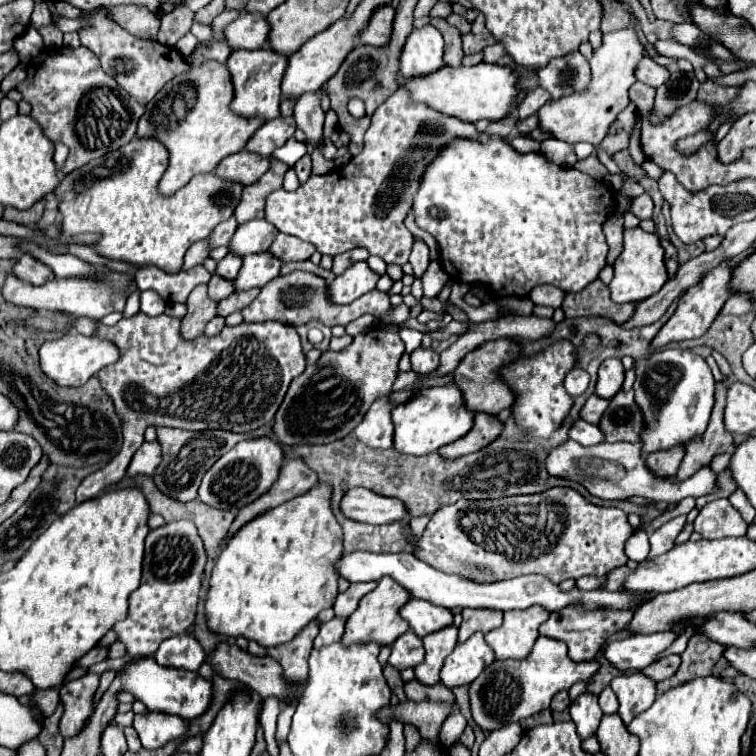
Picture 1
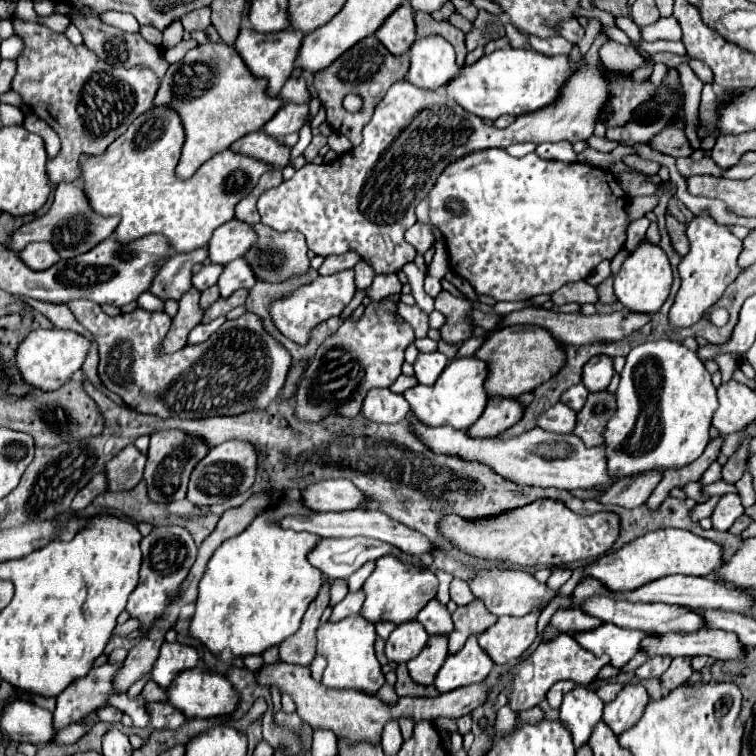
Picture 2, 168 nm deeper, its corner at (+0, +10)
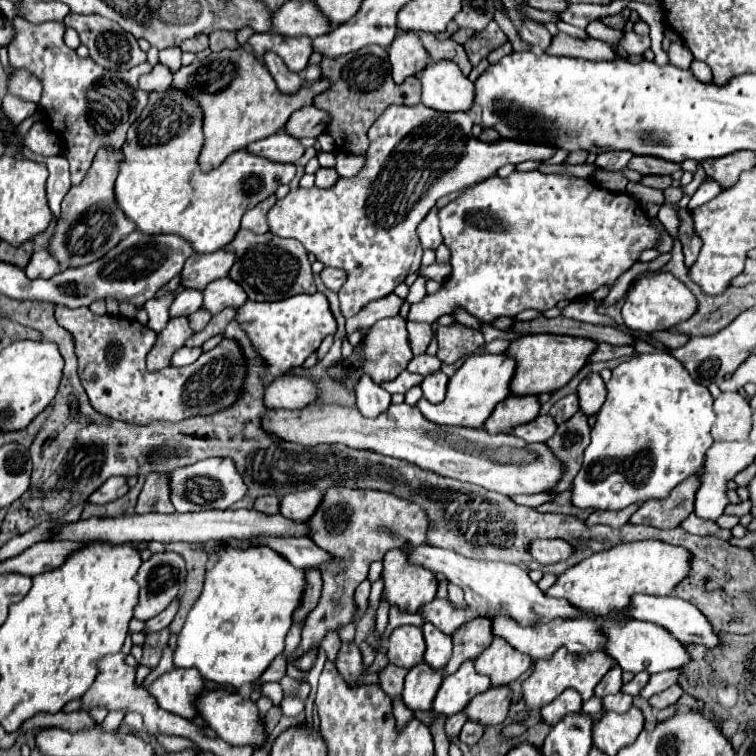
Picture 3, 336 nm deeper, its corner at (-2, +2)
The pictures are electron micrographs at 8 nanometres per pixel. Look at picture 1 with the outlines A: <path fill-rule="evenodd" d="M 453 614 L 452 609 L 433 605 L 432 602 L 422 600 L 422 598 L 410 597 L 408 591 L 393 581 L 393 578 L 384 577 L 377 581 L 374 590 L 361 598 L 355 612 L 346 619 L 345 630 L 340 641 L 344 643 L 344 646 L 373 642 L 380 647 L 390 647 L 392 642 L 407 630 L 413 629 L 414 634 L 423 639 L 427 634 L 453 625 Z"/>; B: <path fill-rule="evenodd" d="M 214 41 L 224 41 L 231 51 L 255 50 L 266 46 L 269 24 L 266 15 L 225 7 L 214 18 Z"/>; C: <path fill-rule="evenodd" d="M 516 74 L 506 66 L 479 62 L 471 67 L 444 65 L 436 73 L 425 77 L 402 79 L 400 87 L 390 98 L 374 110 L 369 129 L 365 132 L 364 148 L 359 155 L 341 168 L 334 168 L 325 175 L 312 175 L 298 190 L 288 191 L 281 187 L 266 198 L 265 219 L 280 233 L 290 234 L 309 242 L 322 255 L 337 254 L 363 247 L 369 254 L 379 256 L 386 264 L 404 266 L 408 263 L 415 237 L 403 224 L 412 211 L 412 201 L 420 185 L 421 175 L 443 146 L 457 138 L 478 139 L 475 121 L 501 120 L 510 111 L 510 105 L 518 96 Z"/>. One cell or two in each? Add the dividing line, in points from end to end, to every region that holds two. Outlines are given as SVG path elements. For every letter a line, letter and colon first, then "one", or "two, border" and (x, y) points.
A: two, border (410, 597), (399, 609), (399, 614), (410, 628)
B: two, border (242, 11), (222, 30), (221, 36), (224, 40)
C: two, border (399, 87), (403, 88), (413, 101), (422, 102), (441, 113), (472, 123)

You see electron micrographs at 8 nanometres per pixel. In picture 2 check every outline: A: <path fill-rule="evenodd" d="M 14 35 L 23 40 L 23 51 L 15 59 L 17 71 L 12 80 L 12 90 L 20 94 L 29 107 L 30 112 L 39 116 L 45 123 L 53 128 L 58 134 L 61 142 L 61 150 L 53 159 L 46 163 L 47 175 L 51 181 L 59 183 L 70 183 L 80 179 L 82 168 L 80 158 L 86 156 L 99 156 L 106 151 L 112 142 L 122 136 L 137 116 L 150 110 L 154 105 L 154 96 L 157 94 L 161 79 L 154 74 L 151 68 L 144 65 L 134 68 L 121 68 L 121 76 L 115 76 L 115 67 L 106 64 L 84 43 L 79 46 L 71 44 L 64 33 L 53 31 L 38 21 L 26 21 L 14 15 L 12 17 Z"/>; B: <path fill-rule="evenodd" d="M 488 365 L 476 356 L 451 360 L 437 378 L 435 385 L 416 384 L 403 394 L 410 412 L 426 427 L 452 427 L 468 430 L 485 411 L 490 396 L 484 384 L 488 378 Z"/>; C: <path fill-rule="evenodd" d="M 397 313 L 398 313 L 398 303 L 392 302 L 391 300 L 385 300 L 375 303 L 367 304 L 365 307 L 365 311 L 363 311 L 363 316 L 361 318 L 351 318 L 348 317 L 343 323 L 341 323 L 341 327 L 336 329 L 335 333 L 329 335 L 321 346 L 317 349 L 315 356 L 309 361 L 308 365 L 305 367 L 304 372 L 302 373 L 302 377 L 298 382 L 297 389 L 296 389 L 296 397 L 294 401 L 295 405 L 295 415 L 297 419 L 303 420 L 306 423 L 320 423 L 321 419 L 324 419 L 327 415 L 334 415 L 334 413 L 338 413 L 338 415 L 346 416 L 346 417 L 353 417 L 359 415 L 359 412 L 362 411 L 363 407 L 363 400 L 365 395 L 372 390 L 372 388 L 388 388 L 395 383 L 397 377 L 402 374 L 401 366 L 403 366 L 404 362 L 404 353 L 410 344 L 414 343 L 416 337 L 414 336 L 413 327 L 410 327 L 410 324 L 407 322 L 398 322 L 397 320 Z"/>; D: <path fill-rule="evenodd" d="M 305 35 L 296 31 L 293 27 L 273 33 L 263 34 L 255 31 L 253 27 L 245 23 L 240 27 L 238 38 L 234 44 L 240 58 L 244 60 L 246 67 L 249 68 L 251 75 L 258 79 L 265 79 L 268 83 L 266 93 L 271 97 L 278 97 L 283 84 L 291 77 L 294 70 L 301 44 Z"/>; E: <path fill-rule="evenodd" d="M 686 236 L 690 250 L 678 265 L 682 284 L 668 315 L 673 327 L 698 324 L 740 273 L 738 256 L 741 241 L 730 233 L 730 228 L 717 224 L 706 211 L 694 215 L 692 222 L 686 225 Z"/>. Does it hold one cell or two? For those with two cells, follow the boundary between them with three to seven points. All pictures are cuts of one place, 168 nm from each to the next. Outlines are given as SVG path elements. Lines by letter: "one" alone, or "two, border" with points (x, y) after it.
A: one
B: one
C: one
D: one
E: one

